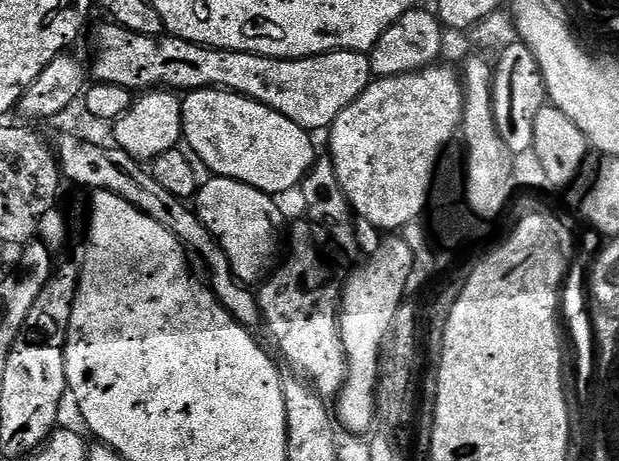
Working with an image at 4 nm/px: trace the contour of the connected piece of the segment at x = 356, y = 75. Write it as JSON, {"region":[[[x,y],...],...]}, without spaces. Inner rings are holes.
{"region":[[[105,22],[105,25],[97,32],[97,45],[93,48],[93,68],[91,64],[91,76],[96,83],[114,84],[115,86],[125,87],[130,90],[196,90],[198,88],[223,88],[231,92],[237,92],[240,96],[250,96],[252,100],[257,100],[261,104],[265,104],[271,110],[275,110],[279,114],[283,114],[287,118],[291,118],[291,122],[295,122],[299,127],[306,130],[314,130],[313,128],[328,129],[335,122],[335,118],[341,111],[351,102],[355,102],[355,98],[359,98],[359,94],[363,94],[363,90],[371,83],[371,73],[369,71],[369,58],[364,52],[324,52],[322,56],[305,56],[301,60],[276,60],[270,56],[256,56],[250,52],[224,52],[221,48],[204,48],[201,44],[192,44],[186,40],[180,40],[177,36],[144,36],[143,34],[135,34],[126,28],[120,28],[112,22]]]}

